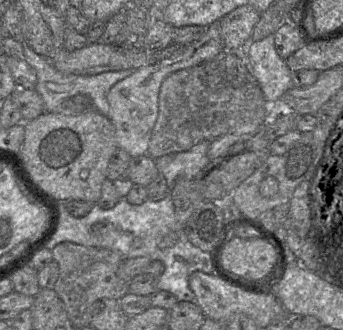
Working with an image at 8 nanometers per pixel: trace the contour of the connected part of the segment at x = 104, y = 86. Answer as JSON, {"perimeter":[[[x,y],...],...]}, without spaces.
{"perimeter":[[[24,40],[23,52],[26,61],[35,70],[37,75],[37,83],[35,90],[41,95],[44,102],[45,112],[58,112],[59,106],[68,98],[79,95],[88,96],[93,102],[93,107],[101,114],[109,118],[109,104],[107,101],[107,94],[110,88],[118,81],[128,77],[135,69],[126,69],[119,71],[107,71],[94,75],[77,75],[63,73],[55,68],[50,59],[47,59],[37,54]]]}

